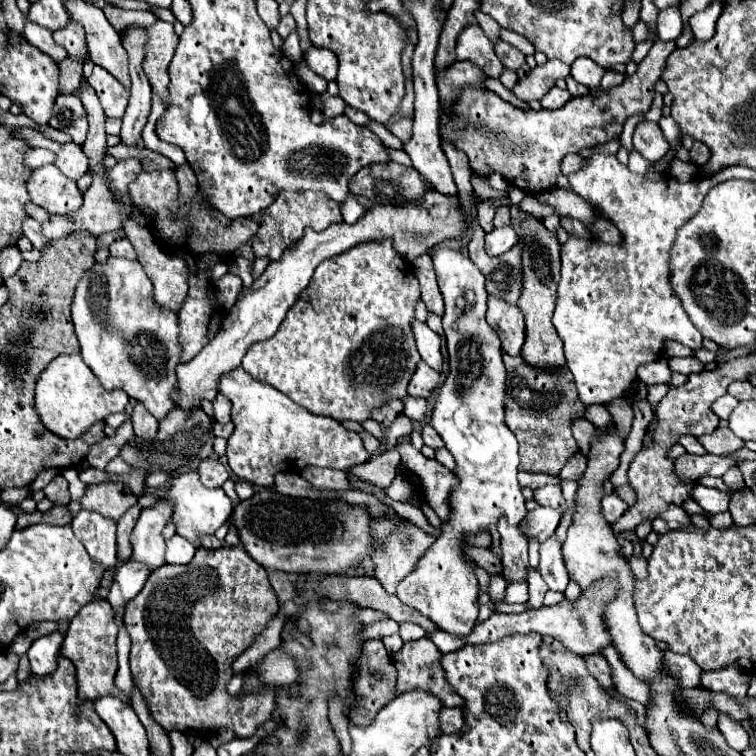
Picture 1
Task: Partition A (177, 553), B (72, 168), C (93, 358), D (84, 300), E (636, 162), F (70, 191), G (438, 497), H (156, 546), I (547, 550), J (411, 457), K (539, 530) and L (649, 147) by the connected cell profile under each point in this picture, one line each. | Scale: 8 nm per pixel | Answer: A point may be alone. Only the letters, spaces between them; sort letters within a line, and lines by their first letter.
A
B
C D
E
F
G J
H
I
K
L

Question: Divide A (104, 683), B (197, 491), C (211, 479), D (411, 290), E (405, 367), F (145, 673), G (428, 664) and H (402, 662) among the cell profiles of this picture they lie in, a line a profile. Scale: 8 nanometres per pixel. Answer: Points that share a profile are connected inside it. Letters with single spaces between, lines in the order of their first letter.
A
B
C
D E
F
G H

